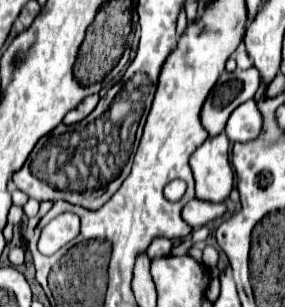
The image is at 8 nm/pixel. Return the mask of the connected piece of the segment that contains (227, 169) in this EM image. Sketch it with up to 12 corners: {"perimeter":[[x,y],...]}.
{"perimeter":[[209,137],[189,159],[197,199],[233,189],[229,139]]}

